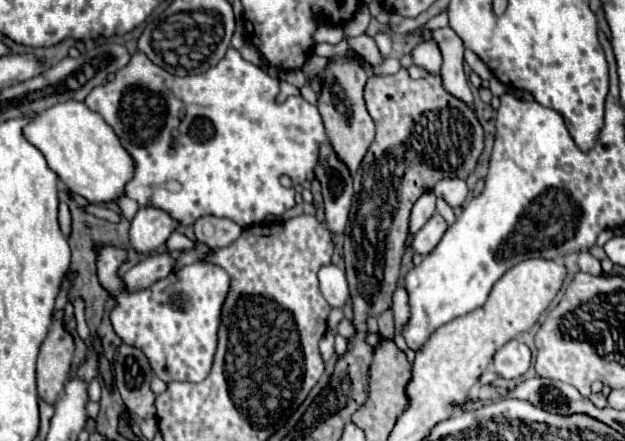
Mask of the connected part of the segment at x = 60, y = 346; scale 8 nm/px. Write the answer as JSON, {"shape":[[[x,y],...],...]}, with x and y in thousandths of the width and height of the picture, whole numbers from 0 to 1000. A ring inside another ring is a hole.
{"shape":[[[88,705],[82,746],[66,778],[59,810],[59,887],[75,914],[88,914],[101,887],[110,859],[117,796],[120,769],[101,737],[101,705]]]}

